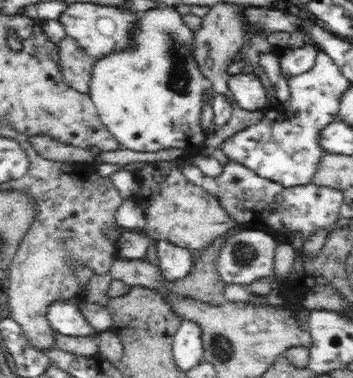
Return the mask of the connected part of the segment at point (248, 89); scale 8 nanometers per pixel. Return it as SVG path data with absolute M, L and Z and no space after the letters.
M242 73L229 76L228 88L232 92L232 99L240 108L253 111L260 110L260 81L256 73Z

